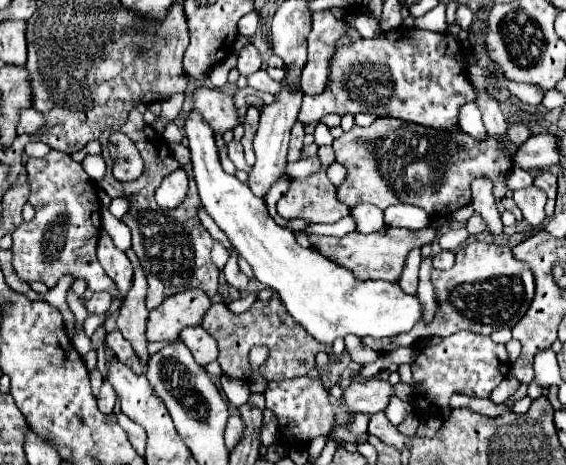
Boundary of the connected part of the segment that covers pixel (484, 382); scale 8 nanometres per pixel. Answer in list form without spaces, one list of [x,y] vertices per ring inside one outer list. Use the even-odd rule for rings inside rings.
[[[457,332],[453,336],[443,338],[439,346],[431,346],[419,352],[415,362],[411,364],[411,372],[417,388],[417,408],[431,410],[431,416],[439,418],[441,422],[447,422],[453,412],[449,408],[451,396],[463,388],[471,388],[477,398],[489,398],[493,388],[497,388],[501,380],[509,374],[509,360],[505,346],[493,342],[489,336]]]

